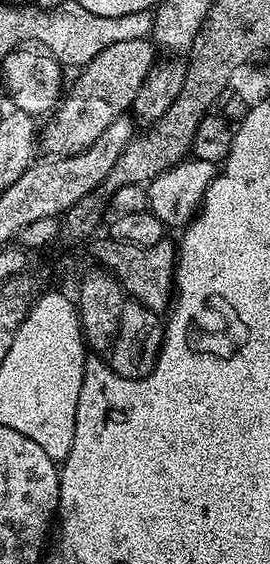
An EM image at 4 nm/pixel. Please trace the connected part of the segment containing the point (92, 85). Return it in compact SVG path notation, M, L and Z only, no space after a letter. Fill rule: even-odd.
M145 37L128 39L125 43L112 43L112 47L104 47L96 59L81 66L79 73L82 74L75 79L71 89L69 86L65 97L49 118L50 126L41 134L41 152L52 157L71 157L92 147L92 143L100 139L101 133L117 117L131 112L136 91L140 91L144 79L155 68L154 53L156 46L153 40Z

